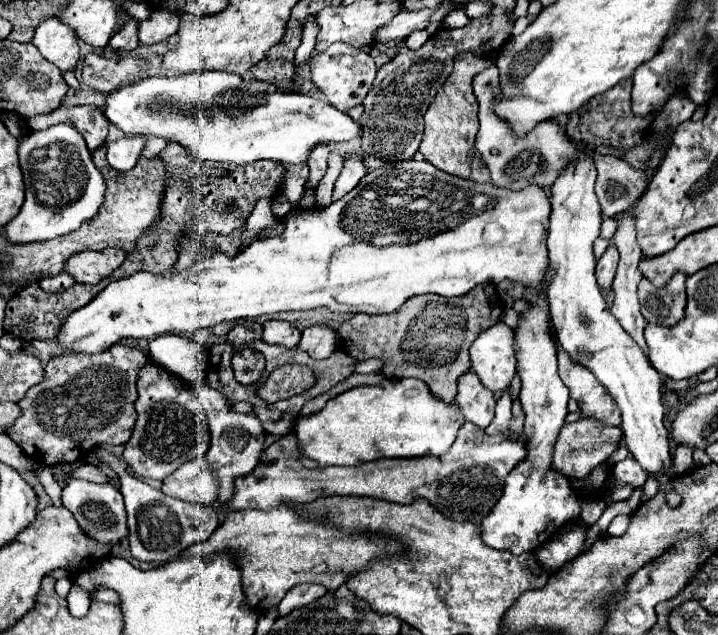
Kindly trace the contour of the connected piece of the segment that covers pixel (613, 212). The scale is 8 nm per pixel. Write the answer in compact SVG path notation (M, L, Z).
M596 154L594 160L598 168L596 196L600 200L602 212L616 218L644 194L648 176L642 170L632 168L622 158Z

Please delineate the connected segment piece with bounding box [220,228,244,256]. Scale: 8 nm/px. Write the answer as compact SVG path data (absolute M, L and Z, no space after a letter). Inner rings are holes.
M244 228L240 232L232 232L232 236L222 236L220 238L220 250L228 256L234 256L238 252L240 246L240 234L244 232Z

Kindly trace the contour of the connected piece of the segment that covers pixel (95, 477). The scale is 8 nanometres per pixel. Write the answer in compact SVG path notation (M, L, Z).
M82 464L74 470L68 472L68 478L80 478L80 480L90 480L90 482L96 482L96 484L102 484L102 482L108 482L108 478L102 474L100 466L92 466L92 464Z

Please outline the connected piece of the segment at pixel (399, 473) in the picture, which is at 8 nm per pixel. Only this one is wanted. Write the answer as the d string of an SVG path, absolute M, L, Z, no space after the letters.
M464 424L452 448L444 456L420 456L416 458L379 459L360 466L328 466L328 468L304 468L300 462L298 438L294 432L278 438L268 446L252 474L236 482L236 496L228 502L230 510L260 508L270 510L274 506L296 502L308 504L318 496L354 494L370 496L396 504L410 504L414 498L426 498L436 510L454 522L476 522L494 508L502 496L504 480L512 468L526 460L526 440L508 440L508 436L488 436L474 424Z

